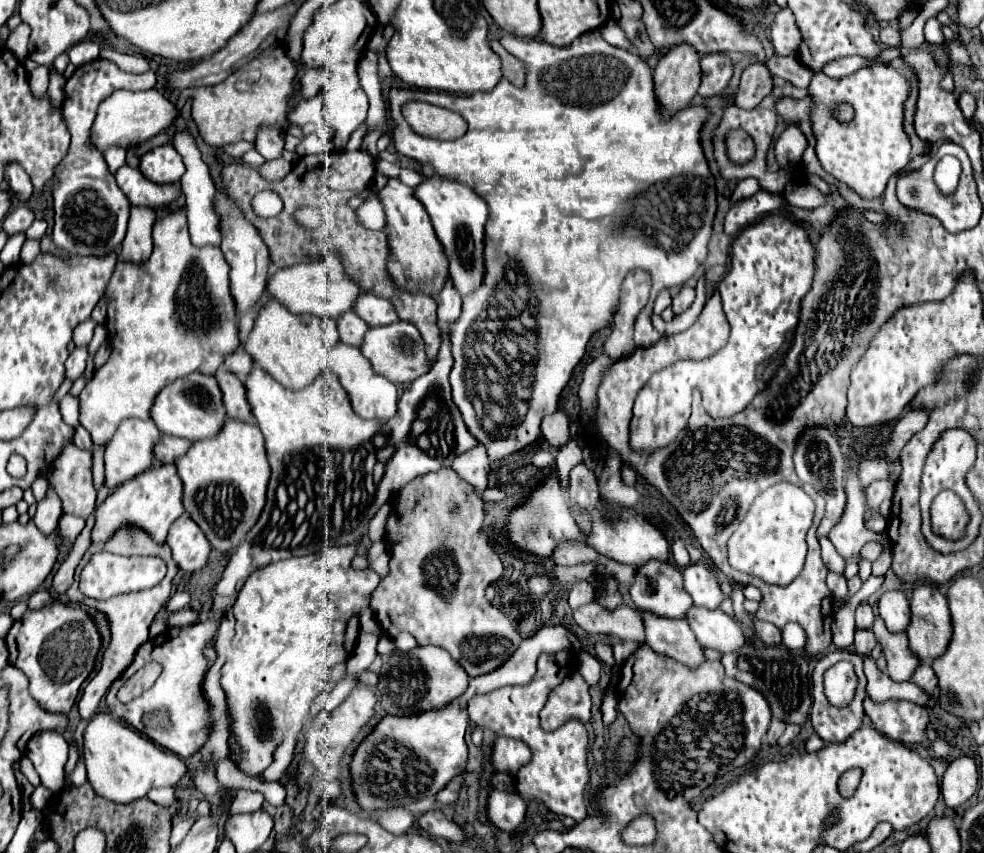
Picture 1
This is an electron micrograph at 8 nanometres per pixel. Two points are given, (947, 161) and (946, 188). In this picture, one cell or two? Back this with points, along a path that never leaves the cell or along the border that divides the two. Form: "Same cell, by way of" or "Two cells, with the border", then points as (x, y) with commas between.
Same cell, by way of (949, 175)

